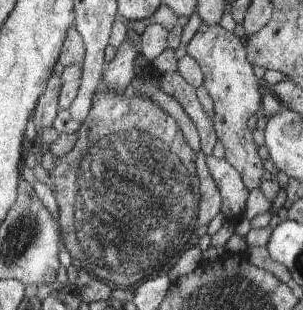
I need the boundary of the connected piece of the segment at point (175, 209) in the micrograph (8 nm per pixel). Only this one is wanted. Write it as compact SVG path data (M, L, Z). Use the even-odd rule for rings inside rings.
M102 79L92 97L90 114L77 133L78 140L72 151L54 158L54 169L50 171L50 187L56 191L61 212L58 222L62 242L70 257L80 261L94 278L110 285L114 283L116 289L127 290L128 285L140 279L167 273L180 259L182 247L190 241L190 229L194 231L197 227L200 205L196 154L188 146L178 123L150 97L131 90L114 93ZM142 169L152 173L152 181L142 181Z

